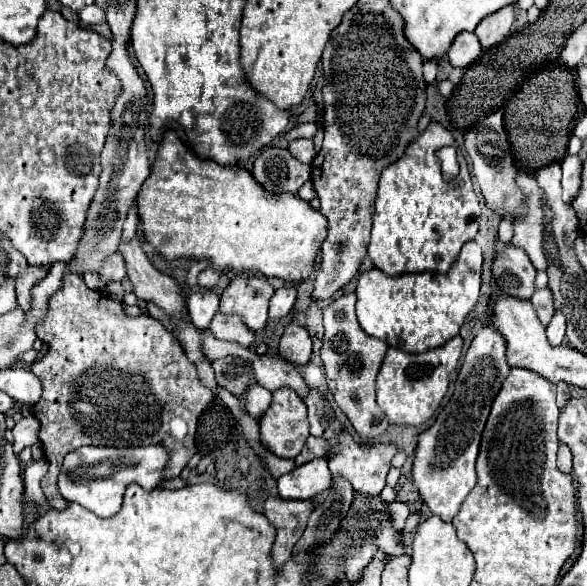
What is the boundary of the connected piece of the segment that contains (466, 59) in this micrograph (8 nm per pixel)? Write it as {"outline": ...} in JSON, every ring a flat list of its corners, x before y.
{"outline":[[458,33,448,49,448,59,454,67,466,67,482,53,482,45,474,33]]}

